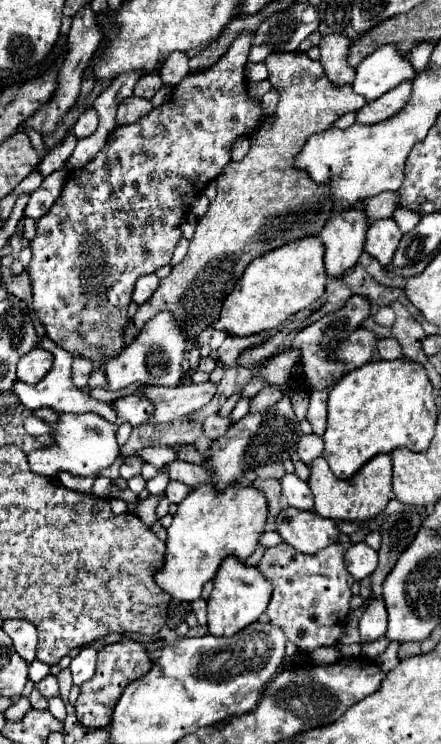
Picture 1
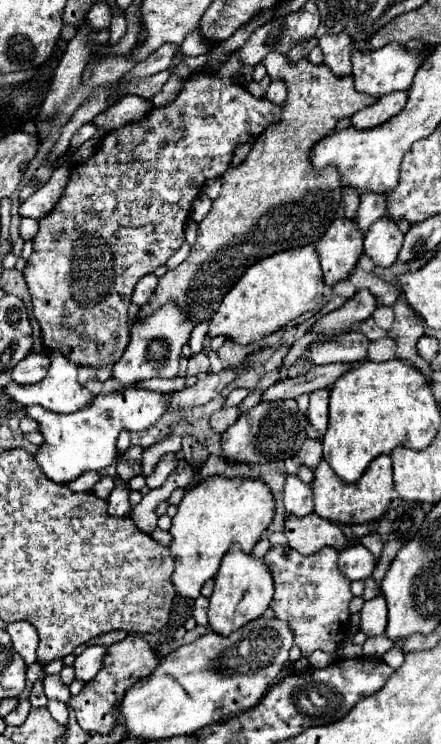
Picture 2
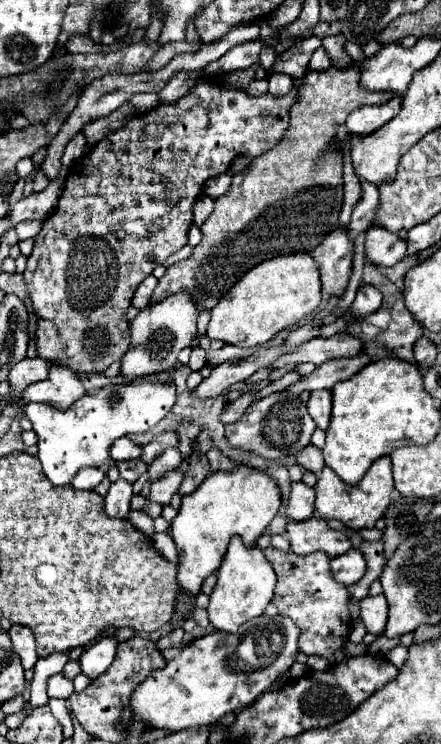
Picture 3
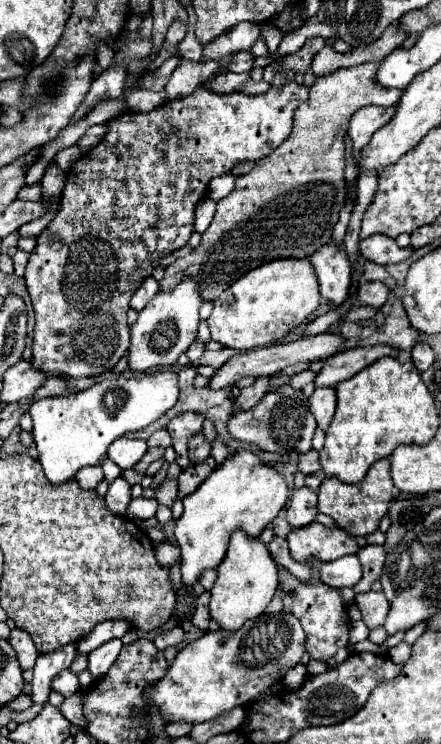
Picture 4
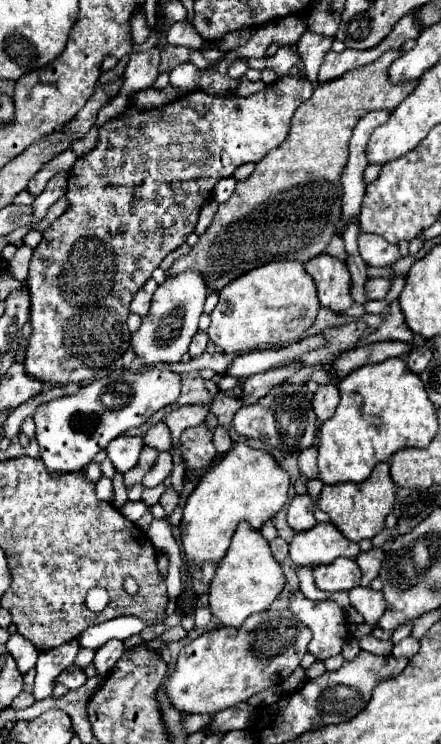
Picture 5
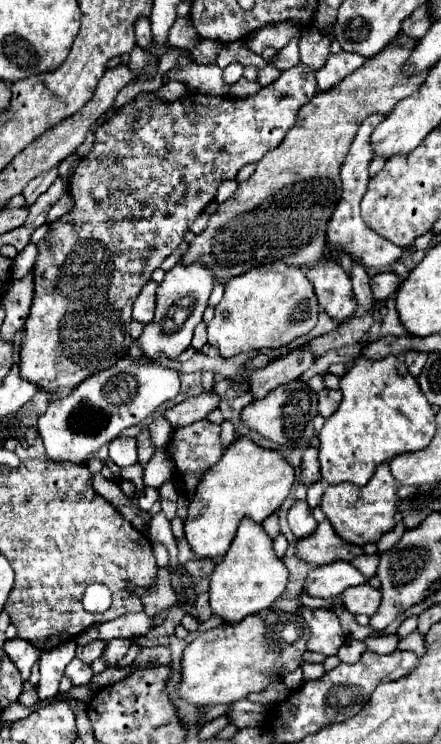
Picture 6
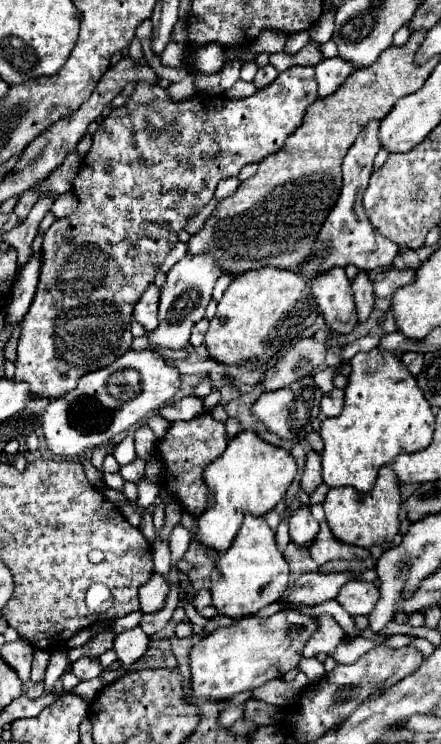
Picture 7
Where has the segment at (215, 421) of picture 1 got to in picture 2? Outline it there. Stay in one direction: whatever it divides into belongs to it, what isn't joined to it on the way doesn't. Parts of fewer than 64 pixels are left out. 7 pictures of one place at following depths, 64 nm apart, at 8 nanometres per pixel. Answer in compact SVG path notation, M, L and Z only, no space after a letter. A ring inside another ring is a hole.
M238 408L218 410L218 412L214 412L212 418L210 418L210 428L212 428L214 432L218 432L218 434L224 434L226 428L238 420L238 416L240 416Z

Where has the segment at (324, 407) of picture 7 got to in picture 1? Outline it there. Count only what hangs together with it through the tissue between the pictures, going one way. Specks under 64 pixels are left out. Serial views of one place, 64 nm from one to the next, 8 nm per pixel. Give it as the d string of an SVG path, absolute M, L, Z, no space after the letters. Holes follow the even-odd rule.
M310 392L310 408L306 414L306 420L312 424L312 430L316 436L322 436L326 430L326 400L328 392Z

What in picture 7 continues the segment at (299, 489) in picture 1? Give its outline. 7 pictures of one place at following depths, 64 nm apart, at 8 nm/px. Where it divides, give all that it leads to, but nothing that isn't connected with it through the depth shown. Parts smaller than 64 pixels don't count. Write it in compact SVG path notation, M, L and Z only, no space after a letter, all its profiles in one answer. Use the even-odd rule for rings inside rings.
M298 506L294 508L292 516L290 516L290 538L296 546L306 548L318 532L318 522L314 520L314 516L310 514L308 506Z

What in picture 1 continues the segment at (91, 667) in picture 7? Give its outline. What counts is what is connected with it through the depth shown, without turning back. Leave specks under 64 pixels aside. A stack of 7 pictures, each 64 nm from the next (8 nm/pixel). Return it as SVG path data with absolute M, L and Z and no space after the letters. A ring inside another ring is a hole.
M46 676L44 680L40 680L38 684L34 684L34 688L46 696L46 698L52 698L52 696L58 696L58 682L56 682L56 676Z

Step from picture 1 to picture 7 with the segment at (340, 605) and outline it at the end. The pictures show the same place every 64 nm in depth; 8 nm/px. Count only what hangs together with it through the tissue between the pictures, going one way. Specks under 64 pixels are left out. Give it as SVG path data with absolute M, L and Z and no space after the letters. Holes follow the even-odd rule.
M322 614L316 618L318 626L314 630L314 634L310 636L308 644L304 646L304 658L312 658L316 654L332 654L336 650L336 646L346 638L344 630L338 626L338 622L328 616L328 614Z

